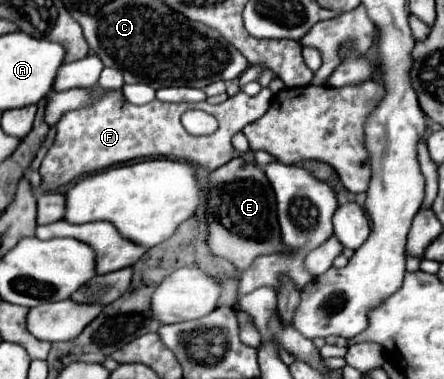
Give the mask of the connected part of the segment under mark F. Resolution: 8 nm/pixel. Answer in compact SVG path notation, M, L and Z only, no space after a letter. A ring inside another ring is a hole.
M262 88L258 96L248 96L246 92L238 92L230 96L226 102L212 106L208 102L200 104L166 104L152 100L150 104L136 106L130 104L124 94L102 94L94 104L80 108L80 110L70 110L62 114L62 118L56 124L56 138L50 150L46 152L42 166L40 166L40 176L42 176L42 190L58 190L52 186L66 186L84 174L100 172L104 168L124 164L134 158L146 158L146 156L164 156L170 160L186 160L192 162L200 168L216 170L224 166L228 160L236 156L236 150L232 148L232 136L240 132L246 124L258 120L262 114L266 114L270 106L270 98L274 94L270 88ZM188 108L198 108L204 110L218 120L218 130L210 136L192 136L184 130L180 124L180 116Z

